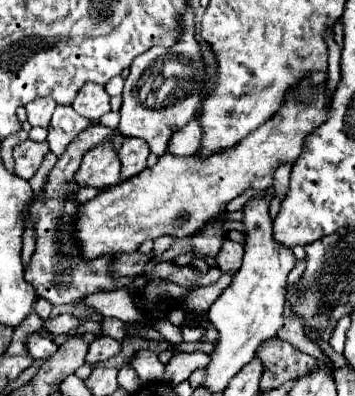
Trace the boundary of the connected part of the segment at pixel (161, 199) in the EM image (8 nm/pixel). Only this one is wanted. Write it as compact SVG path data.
M303 80L299 96L287 98L271 120L253 130L237 146L205 160L165 154L147 174L141 172L113 188L101 190L77 210L73 240L79 246L79 254L89 260L123 252L131 254L145 240L155 240L165 234L175 238L191 236L213 216L221 214L227 202L243 194L249 186L265 190L271 186L275 170L285 162L295 162L303 150L305 136L325 122L329 106L323 92L325 86L315 90L309 86L309 80Z

